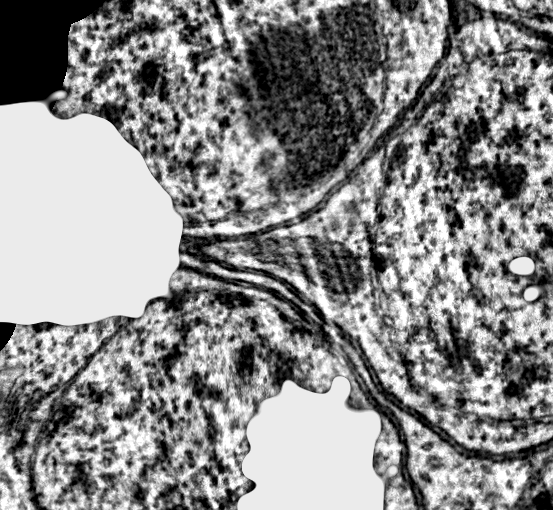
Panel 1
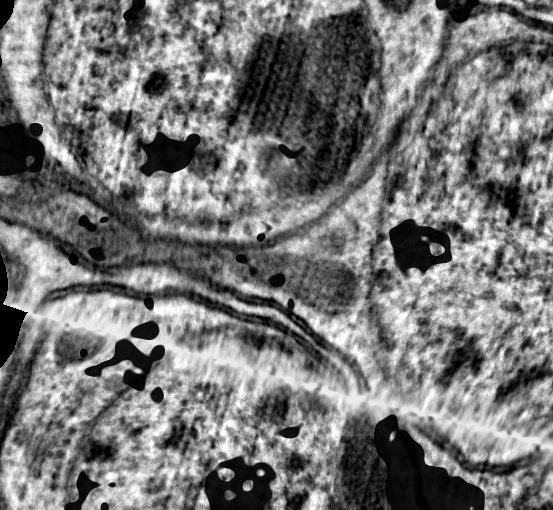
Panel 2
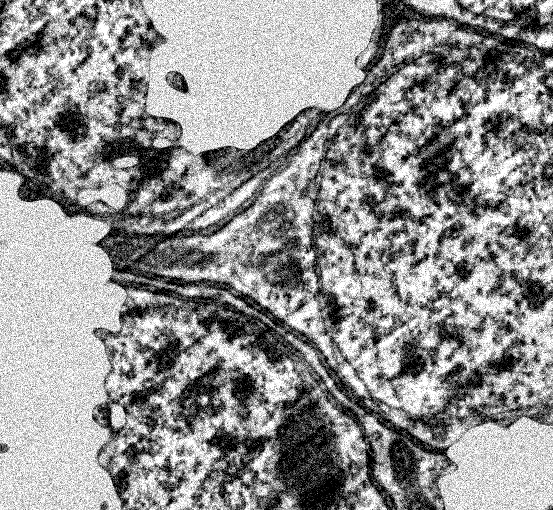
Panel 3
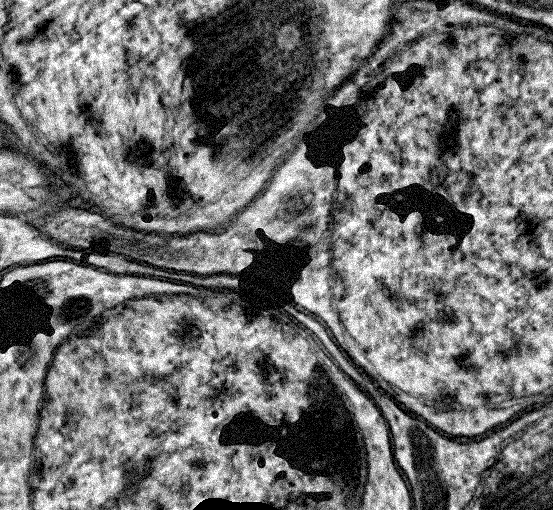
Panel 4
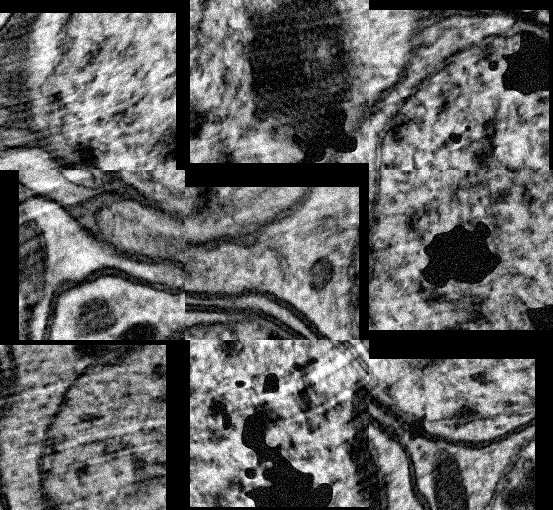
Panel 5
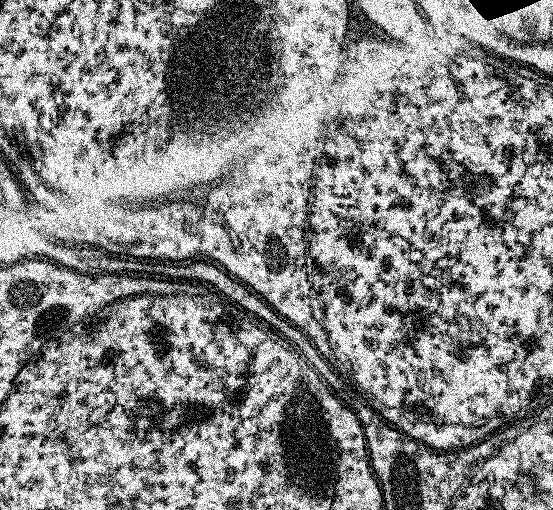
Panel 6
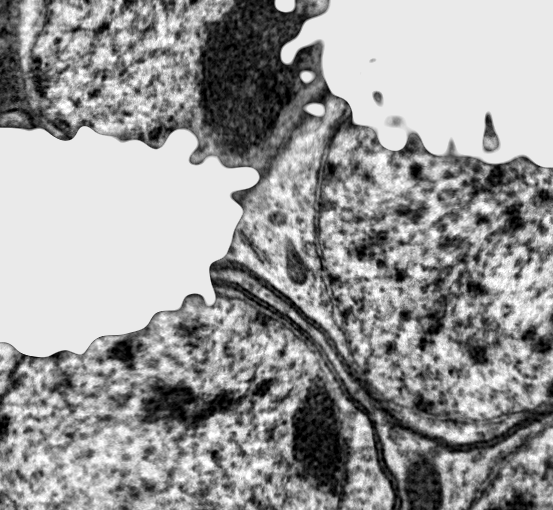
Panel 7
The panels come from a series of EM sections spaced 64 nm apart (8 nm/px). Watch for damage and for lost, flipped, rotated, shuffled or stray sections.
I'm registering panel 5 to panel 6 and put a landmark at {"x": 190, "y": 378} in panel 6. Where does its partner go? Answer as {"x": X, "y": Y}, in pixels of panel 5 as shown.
{"x": 258, "y": 378}

